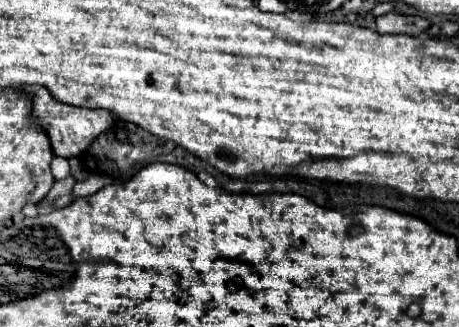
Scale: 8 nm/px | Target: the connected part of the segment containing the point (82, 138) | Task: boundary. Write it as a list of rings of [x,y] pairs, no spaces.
[[[35,87],[33,89],[33,115],[41,123],[41,127],[47,131],[51,139],[53,153],[59,157],[77,157],[81,155],[103,131],[113,127],[115,117],[107,109],[85,109],[85,107],[75,107],[57,101],[45,87]]]

